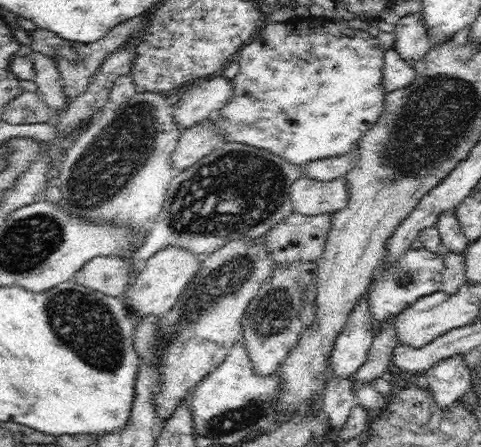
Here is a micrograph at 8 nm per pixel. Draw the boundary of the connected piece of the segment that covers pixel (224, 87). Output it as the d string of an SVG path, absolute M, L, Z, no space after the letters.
M214 75L206 77L199 82L194 82L184 88L184 93L174 107L174 121L182 130L198 125L203 121L214 118L215 113L228 104L233 93L232 80Z

